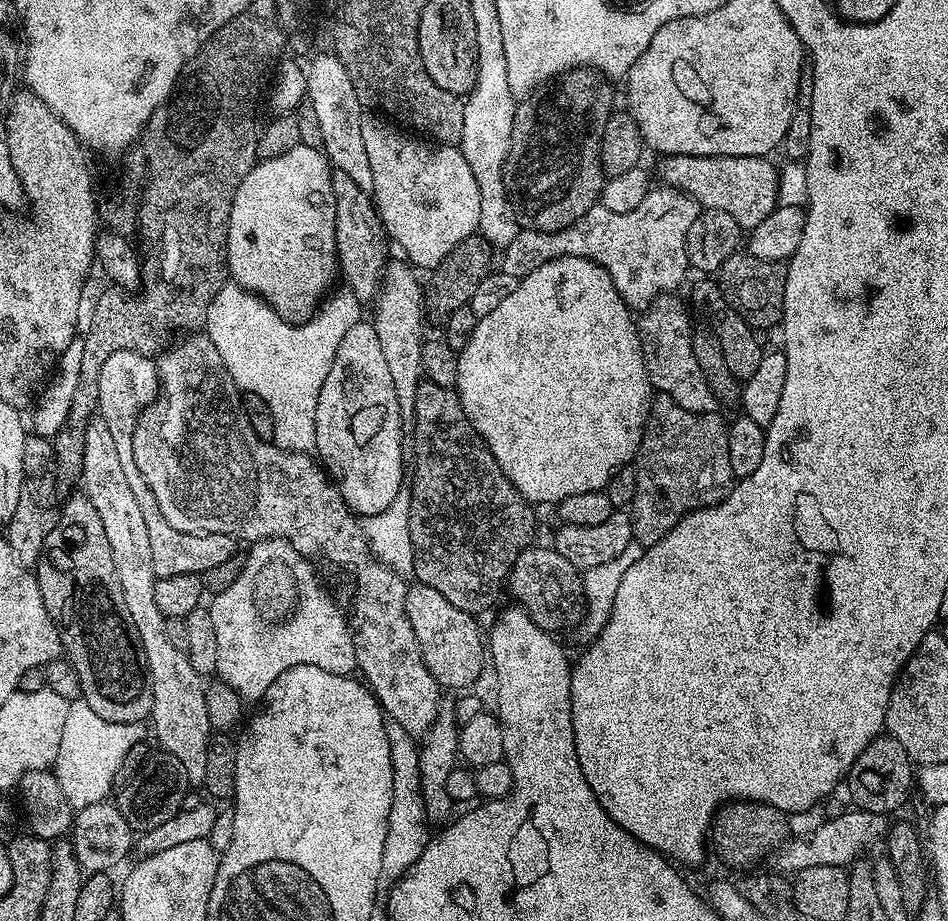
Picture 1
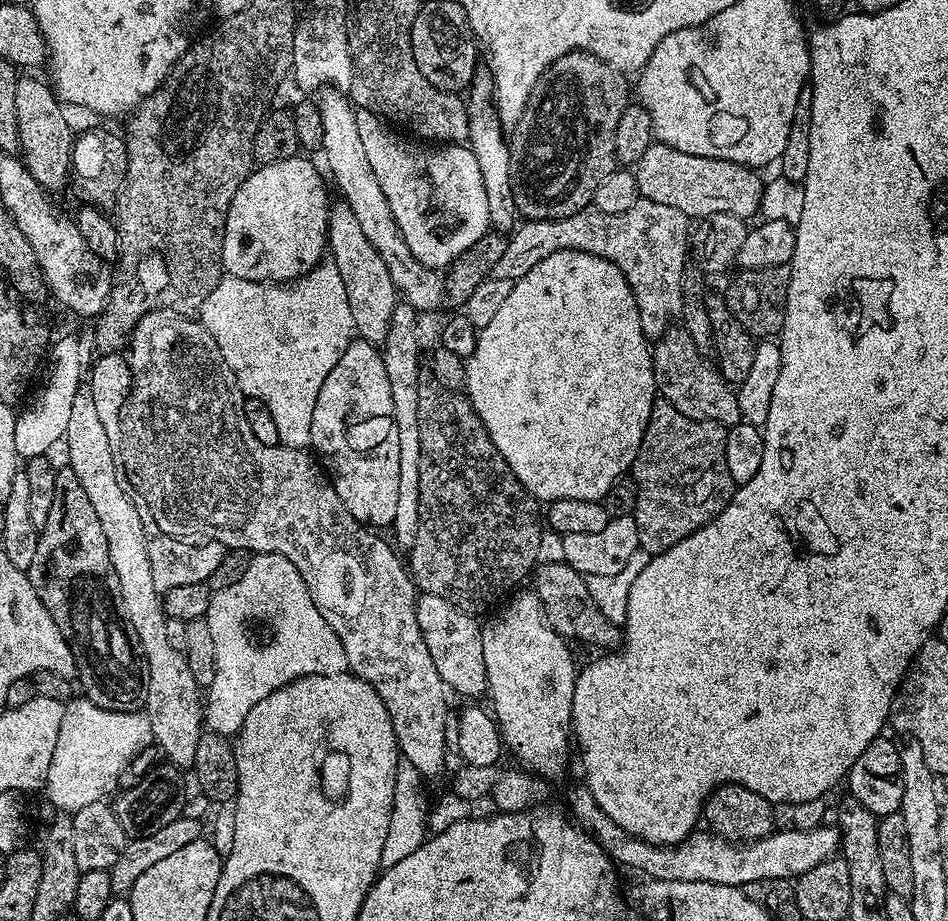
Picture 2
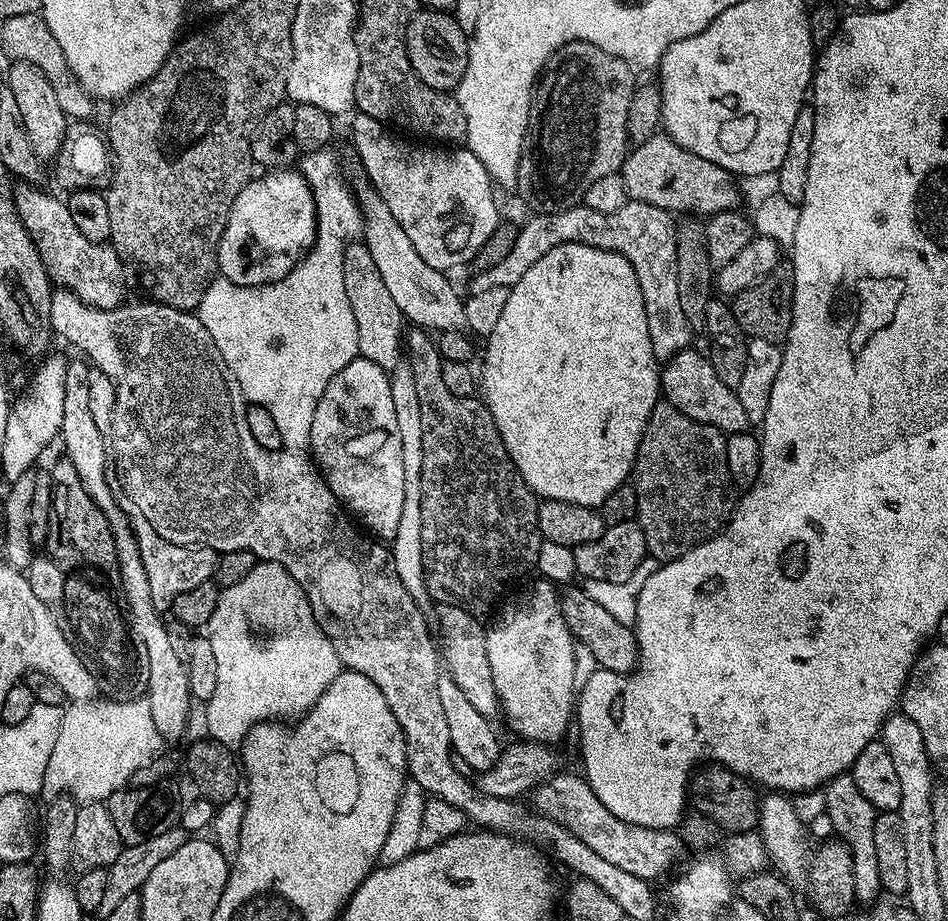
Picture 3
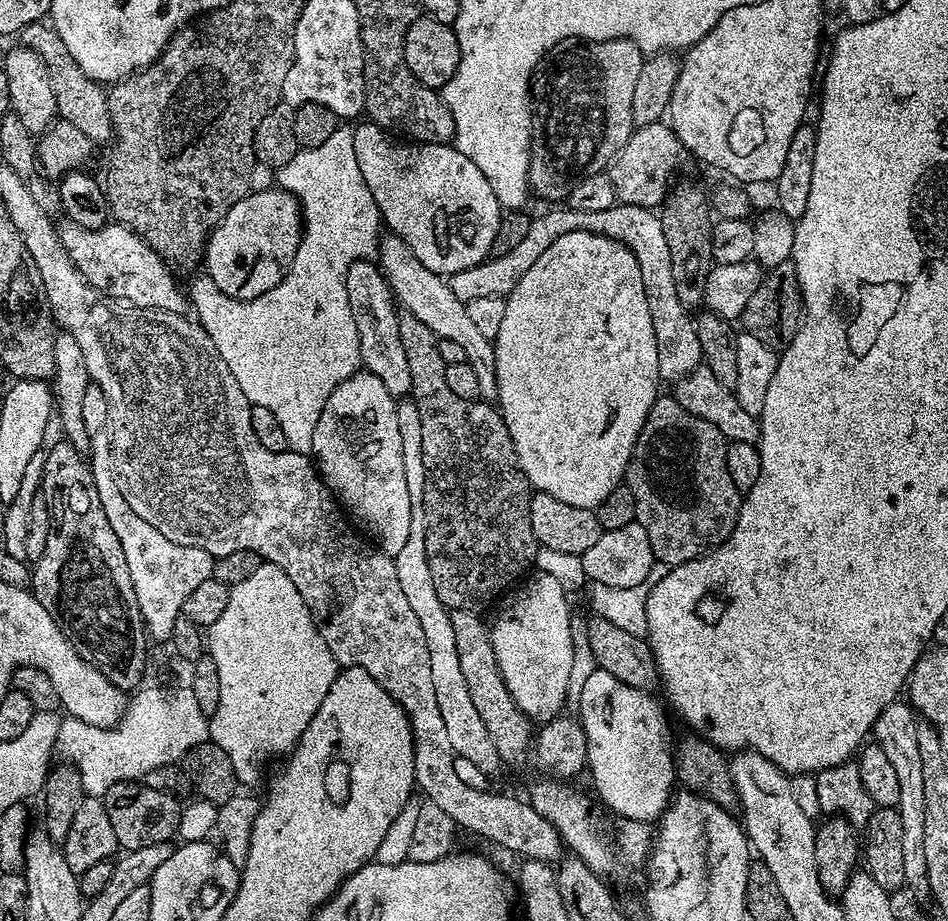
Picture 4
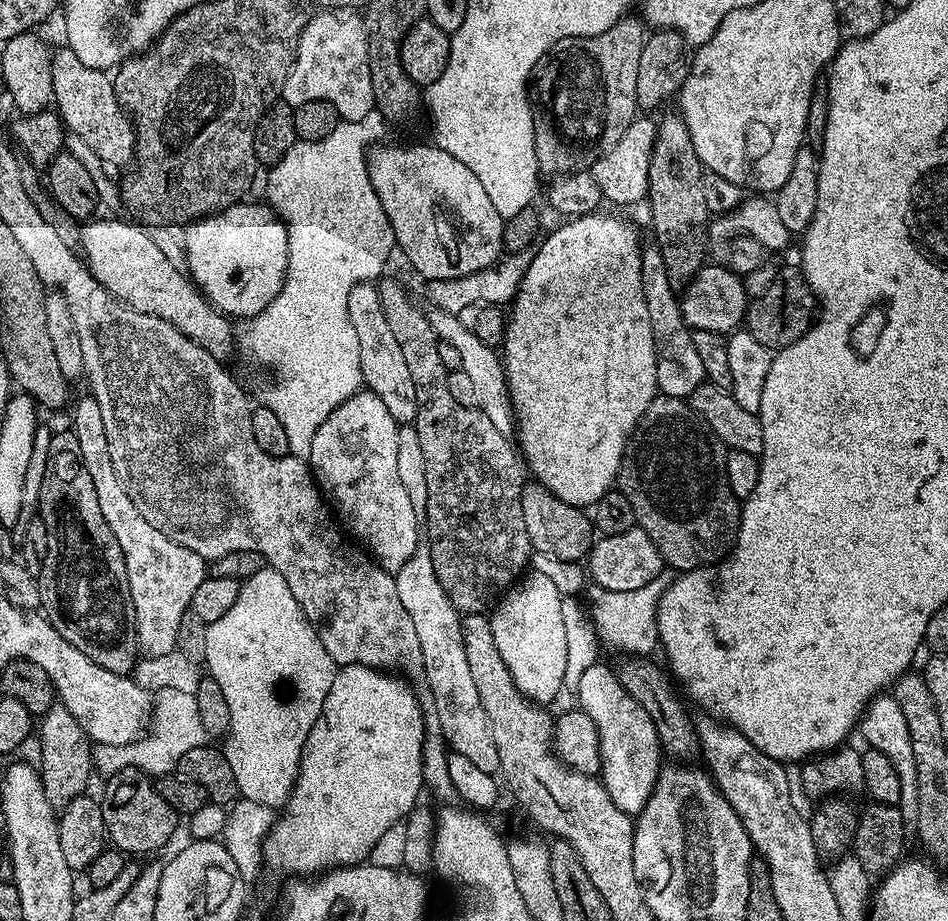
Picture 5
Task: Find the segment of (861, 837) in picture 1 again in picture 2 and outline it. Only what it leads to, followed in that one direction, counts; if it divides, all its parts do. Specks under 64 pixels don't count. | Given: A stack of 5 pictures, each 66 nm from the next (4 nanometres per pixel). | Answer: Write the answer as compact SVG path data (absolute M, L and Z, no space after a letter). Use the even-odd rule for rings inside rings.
M587 786L570 789L568 804L572 807L571 819L600 843L617 865L625 864L640 872L636 874L643 874L654 880L705 880L735 888L743 888L750 882L762 882L762 878L795 881L806 874L806 870L814 870L818 862L826 862L837 855L842 848L840 829L836 826L814 829L789 827L788 832L776 830L771 836L747 842L724 840L711 830L697 830L680 844L651 844L646 840L637 840L635 836L629 836L626 830L622 830L622 826L618 826L618 822L614 822L614 818L610 818L610 814L606 814L606 810L598 806L594 794Z

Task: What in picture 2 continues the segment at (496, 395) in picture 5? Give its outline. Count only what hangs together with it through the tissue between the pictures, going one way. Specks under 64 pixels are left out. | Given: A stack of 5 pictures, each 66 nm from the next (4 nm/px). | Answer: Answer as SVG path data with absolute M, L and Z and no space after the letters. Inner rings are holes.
M324 90L319 96L322 157L324 156L341 194L344 195L341 196L343 201L354 210L354 216L361 223L366 238L370 238L370 246L374 246L374 250L382 254L382 262L386 262L386 270L390 270L390 278L397 293L417 313L434 311L446 300L441 273L435 268L427 268L422 262L418 262L418 258L414 258L414 254L410 254L410 246L406 246L406 238L402 238L402 230L398 230L398 222L394 222L394 214L390 214L390 202L386 202L386 194L382 194L382 186L378 186L378 178L370 167L370 161L366 159L366 149L362 147L362 138L358 135L356 125L356 108L351 99L340 90Z

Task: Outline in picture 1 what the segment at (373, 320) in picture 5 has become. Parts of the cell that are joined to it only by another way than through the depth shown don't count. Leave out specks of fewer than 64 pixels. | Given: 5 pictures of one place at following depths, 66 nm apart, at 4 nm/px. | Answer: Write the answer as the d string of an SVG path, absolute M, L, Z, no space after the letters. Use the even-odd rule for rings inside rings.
M333 171L332 185L336 199L336 225L334 238L336 239L336 263L339 275L344 276L343 283L362 302L375 301L376 293L380 291L384 265L384 244L386 233L380 222L380 216L373 197L365 189L350 178L350 174Z

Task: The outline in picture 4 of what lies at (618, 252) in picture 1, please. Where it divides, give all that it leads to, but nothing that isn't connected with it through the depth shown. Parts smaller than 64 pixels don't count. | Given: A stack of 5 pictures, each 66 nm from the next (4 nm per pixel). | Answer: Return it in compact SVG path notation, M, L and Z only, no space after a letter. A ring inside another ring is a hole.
M616 203L610 210L597 210L586 214L586 210L574 210L567 206L552 206L549 212L532 216L530 230L522 237L522 242L506 254L492 256L470 270L462 270L450 278L452 290L462 301L491 296L507 297L518 286L522 274L542 258L544 251L562 234L571 232L593 232L611 240L622 242L634 254L638 270L642 270L642 286L646 286L646 306L650 306L650 322L654 322L654 342L658 342L658 370L661 381L675 382L694 369L701 367L704 355L698 342L696 322L691 311L678 302L677 287L674 286L669 243L663 229L661 217L651 208L633 204Z

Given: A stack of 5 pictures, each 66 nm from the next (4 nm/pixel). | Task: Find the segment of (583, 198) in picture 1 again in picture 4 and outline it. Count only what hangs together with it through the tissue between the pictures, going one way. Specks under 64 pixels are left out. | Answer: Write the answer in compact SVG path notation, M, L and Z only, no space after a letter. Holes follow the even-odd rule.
M573 38L564 40L561 44L556 44L550 51L544 53L539 64L536 65L536 71L530 81L530 135L532 146L529 148L530 166L528 167L528 186L533 197L541 196L548 202L567 201L570 190L580 179L588 174L598 174L605 171L611 165L612 160L620 153L622 146L632 137L634 125L632 122L632 111L630 106L634 99L634 86L638 82L638 74L642 71L642 66L646 59L645 53L641 52L639 46L632 40L582 40Z

